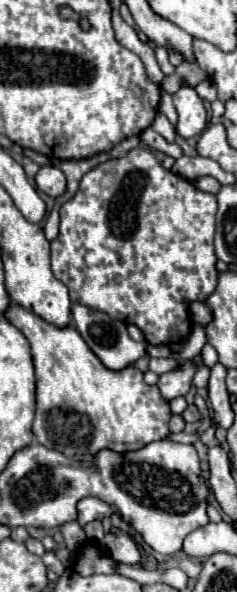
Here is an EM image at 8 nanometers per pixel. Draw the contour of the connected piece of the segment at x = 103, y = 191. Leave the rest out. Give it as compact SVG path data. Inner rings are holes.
M132 149L126 157L122 159L112 159L106 161L102 165L98 165L96 169L92 169L90 173L84 175L78 193L66 201L60 207L60 235L52 241L52 273L58 281L62 281L68 291L70 291L70 299L72 303L82 303L90 309L98 309L102 313L108 313L114 319L120 319L124 323L134 323L136 327L140 327L146 335L148 343L154 345L170 345L176 341L186 341L186 337L190 335L192 329L192 319L188 315L188 301L204 301L218 283L218 271L216 271L216 255L214 255L214 215L216 215L216 197L204 191L198 191L190 181L182 179L180 175L174 175L172 171L166 171L160 161L152 155L152 151L148 149ZM112 173L112 183L108 187L102 185L102 179Z

